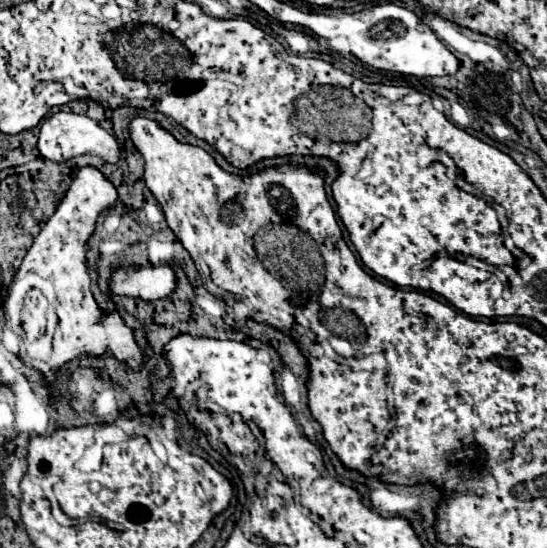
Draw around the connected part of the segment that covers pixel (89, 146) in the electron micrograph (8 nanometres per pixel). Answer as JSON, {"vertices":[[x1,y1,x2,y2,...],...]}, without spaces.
{"vertices":[[63,111,51,115,41,125,37,149,45,159,51,159,57,163,67,161,77,155,83,155,83,153,95,153,95,155,103,157,107,163,117,163,117,159,121,155,117,139,113,135,109,135,97,121,89,119,87,115,75,115,75,113,63,113]]}

